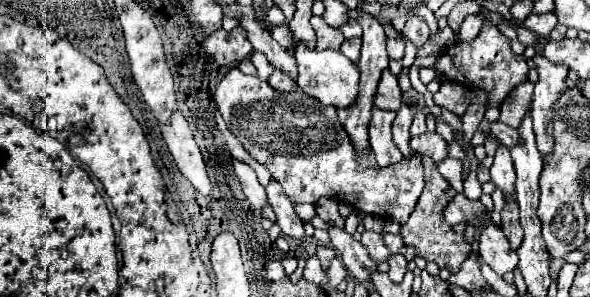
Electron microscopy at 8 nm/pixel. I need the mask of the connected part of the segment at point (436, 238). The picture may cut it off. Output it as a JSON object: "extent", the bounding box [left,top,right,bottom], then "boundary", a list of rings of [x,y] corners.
{"extent":[400,157,472,273],"boundary":[[[422,157],[424,163],[424,191],[418,199],[416,209],[412,211],[410,219],[402,225],[400,235],[404,239],[406,245],[414,245],[420,253],[420,257],[424,257],[426,261],[434,261],[440,267],[448,267],[452,273],[460,271],[462,263],[466,261],[466,257],[472,251],[472,245],[464,239],[464,233],[456,233],[446,221],[444,221],[444,207],[454,199],[456,191],[452,189],[452,185],[438,173],[436,163],[432,163],[432,159]]]}

